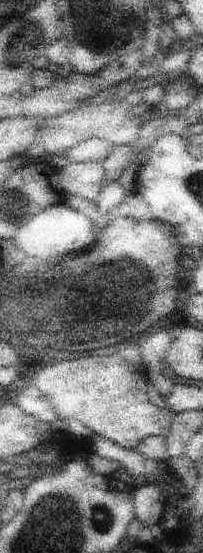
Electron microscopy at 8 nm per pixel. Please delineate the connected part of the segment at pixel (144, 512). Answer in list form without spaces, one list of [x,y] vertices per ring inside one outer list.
[[[142,484],[134,492],[134,518],[139,520],[141,529],[161,523],[165,508],[162,487],[154,484]]]

